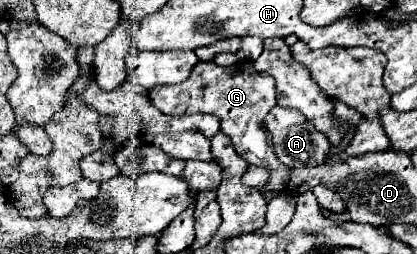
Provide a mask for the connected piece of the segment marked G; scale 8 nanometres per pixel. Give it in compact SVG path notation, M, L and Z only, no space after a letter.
M244 60L228 68L220 68L212 62L198 62L192 74L180 84L160 84L150 90L152 104L170 116L206 112L220 118L222 132L230 136L232 146L240 158L252 166L262 166L270 170L270 178L262 192L284 192L290 182L290 168L284 166L274 152L270 142L270 132L264 126L264 116L276 106L274 78L262 76L254 70L254 64Z

